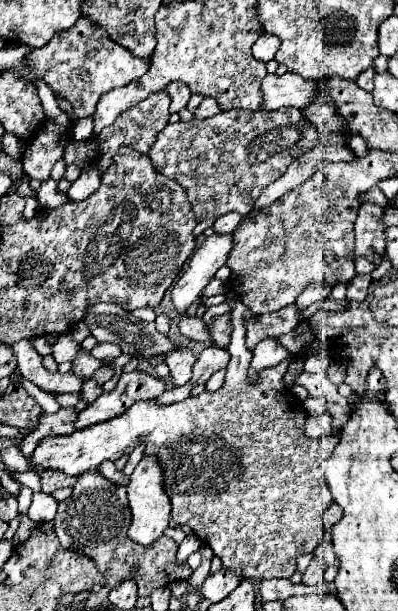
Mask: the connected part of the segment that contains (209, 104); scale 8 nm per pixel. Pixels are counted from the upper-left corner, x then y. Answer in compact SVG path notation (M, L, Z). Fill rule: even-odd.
M205 98L205 100L199 104L199 108L193 112L193 116L195 116L195 118L207 118L207 116L213 116L213 114L217 114L217 112L219 112L217 102L215 102L213 98Z

